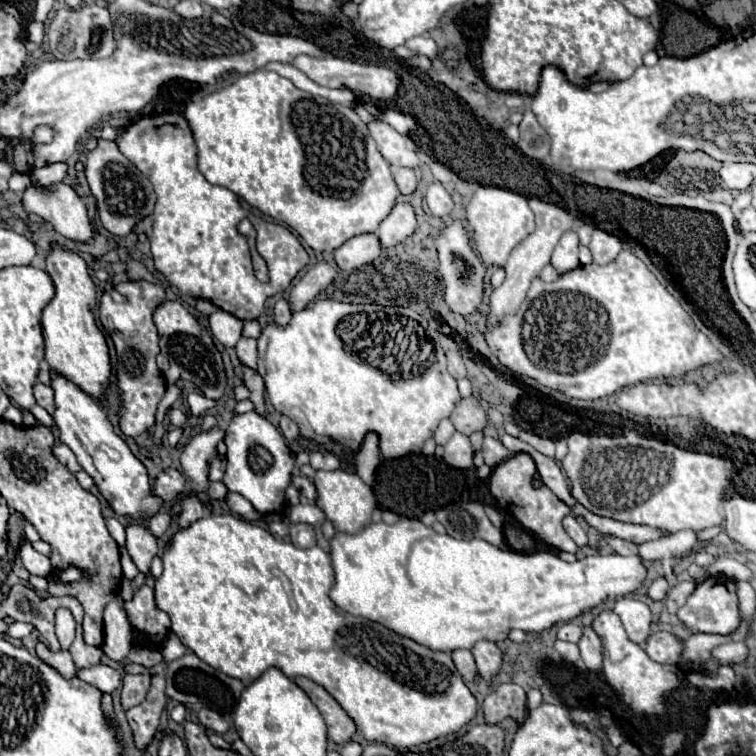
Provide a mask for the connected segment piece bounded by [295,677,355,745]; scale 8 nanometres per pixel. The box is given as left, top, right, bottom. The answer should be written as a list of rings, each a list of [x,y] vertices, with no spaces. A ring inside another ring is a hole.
[[[295,677],[295,683],[311,697],[311,701],[321,711],[327,727],[329,727],[329,739],[335,743],[347,743],[355,735],[355,721],[345,713],[345,709],[315,681],[307,677]]]

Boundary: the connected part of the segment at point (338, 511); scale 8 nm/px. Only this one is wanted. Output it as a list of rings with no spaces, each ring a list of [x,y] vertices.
[[[335,469],[335,471],[317,471],[315,475],[317,479],[317,505],[325,511],[327,519],[333,521],[337,531],[349,531],[349,533],[357,533],[361,531],[367,523],[371,523],[371,513],[377,505],[373,489],[361,481],[361,477],[357,473],[351,471],[343,471],[343,469]]]

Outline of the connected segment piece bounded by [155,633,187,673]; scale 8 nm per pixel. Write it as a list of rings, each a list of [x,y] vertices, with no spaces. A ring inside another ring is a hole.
[[[169,633],[169,643],[165,643],[165,647],[161,647],[161,653],[163,653],[163,657],[165,657],[165,663],[157,665],[157,667],[155,667],[155,671],[159,671],[159,673],[161,673],[169,661],[179,659],[185,651],[187,651],[187,649],[181,645],[181,641],[179,641],[173,633]]]

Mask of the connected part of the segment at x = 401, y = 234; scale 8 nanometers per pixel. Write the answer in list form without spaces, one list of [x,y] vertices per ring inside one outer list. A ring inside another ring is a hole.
[[[409,201],[395,203],[393,211],[381,221],[377,229],[377,237],[381,239],[383,247],[395,247],[397,243],[403,243],[407,237],[413,235],[417,227],[415,211]]]

